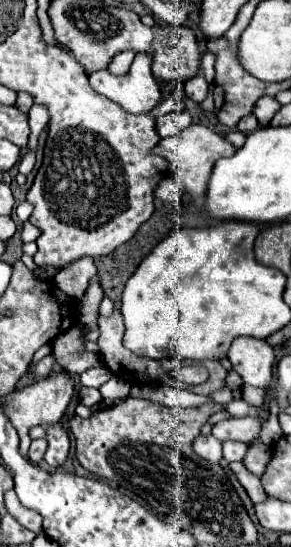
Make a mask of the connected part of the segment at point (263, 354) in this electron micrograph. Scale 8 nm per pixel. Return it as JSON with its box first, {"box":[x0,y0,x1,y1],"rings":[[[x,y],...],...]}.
{"box":[228,337,274,389],"rings":[[[238,337],[228,351],[232,369],[242,377],[246,385],[270,389],[272,387],[272,367],[274,351],[262,339]]]}

